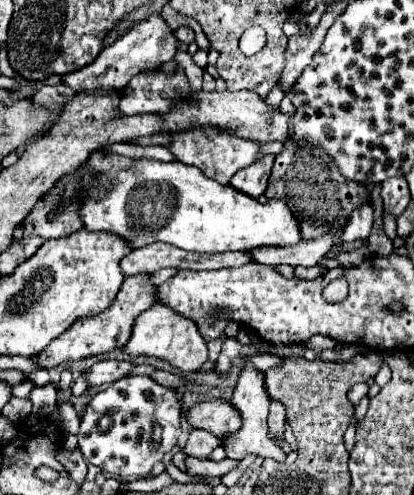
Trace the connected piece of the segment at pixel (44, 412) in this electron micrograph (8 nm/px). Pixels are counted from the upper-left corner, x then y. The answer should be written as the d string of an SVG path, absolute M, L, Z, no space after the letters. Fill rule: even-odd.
M53 382L45 386L37 386L29 394L29 400L33 402L33 414L39 418L47 418L57 408L57 386Z

